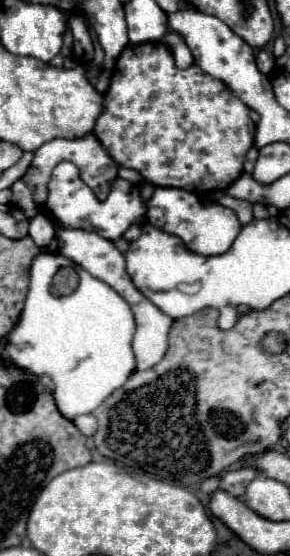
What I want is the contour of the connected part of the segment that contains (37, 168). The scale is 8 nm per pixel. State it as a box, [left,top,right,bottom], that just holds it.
[23,133,117,205]

